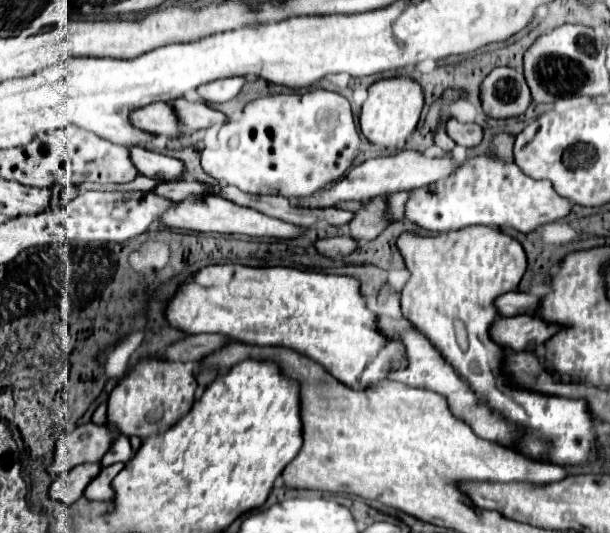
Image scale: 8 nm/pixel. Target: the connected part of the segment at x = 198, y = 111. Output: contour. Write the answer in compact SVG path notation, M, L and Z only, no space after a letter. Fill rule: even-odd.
M176 98L170 102L170 106L178 110L178 118L182 118L182 126L186 126L186 130L200 130L228 122L228 118L222 112L212 110L204 102L190 102L186 98Z

